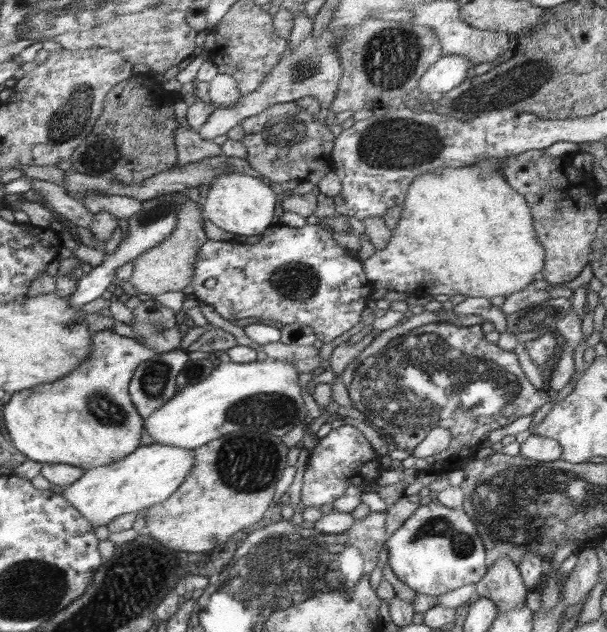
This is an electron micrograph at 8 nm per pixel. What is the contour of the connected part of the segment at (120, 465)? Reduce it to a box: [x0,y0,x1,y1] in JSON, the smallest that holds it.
[62,443,193,526]

